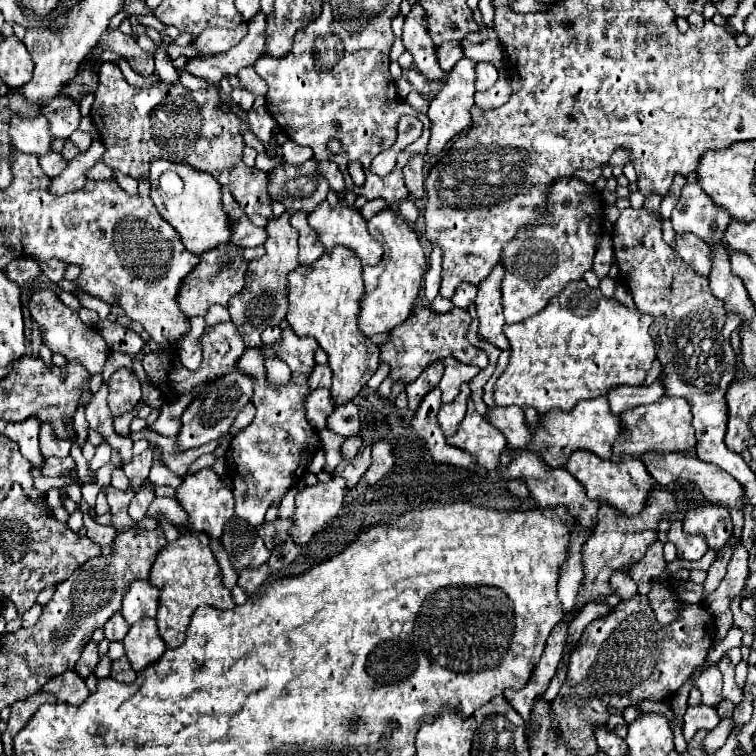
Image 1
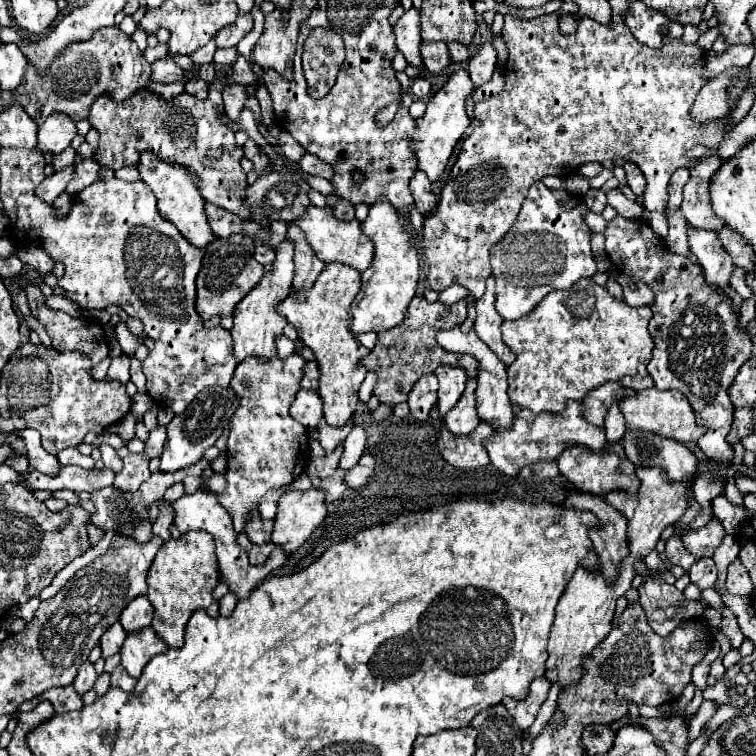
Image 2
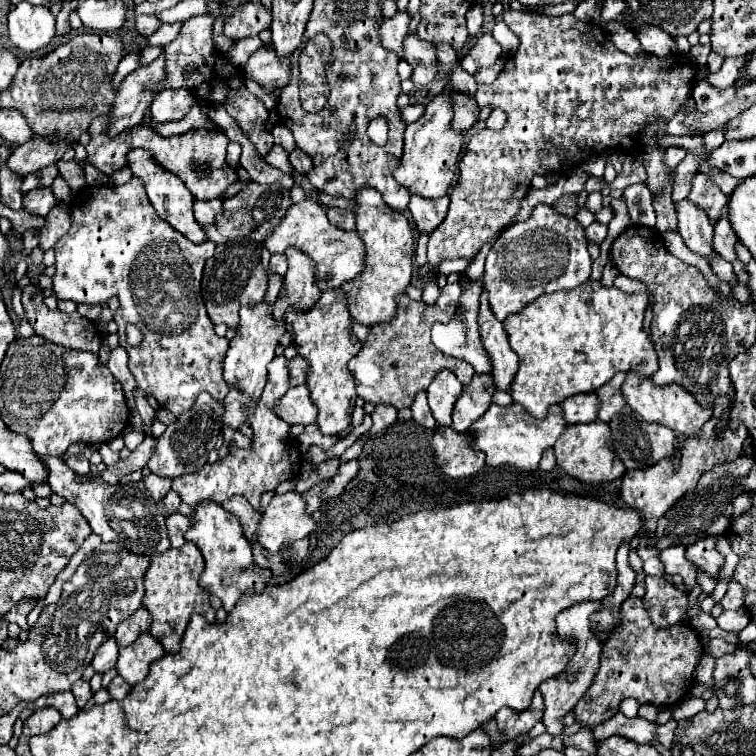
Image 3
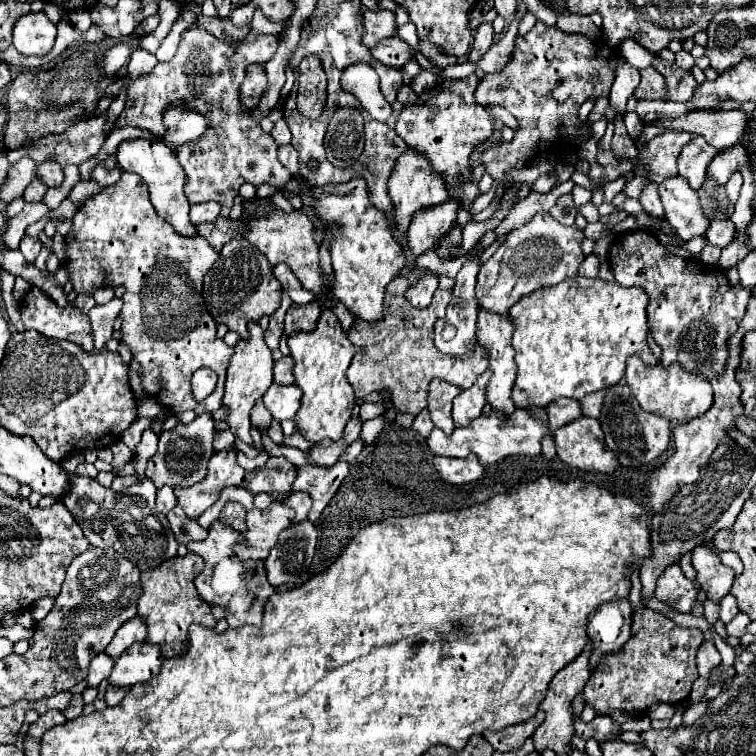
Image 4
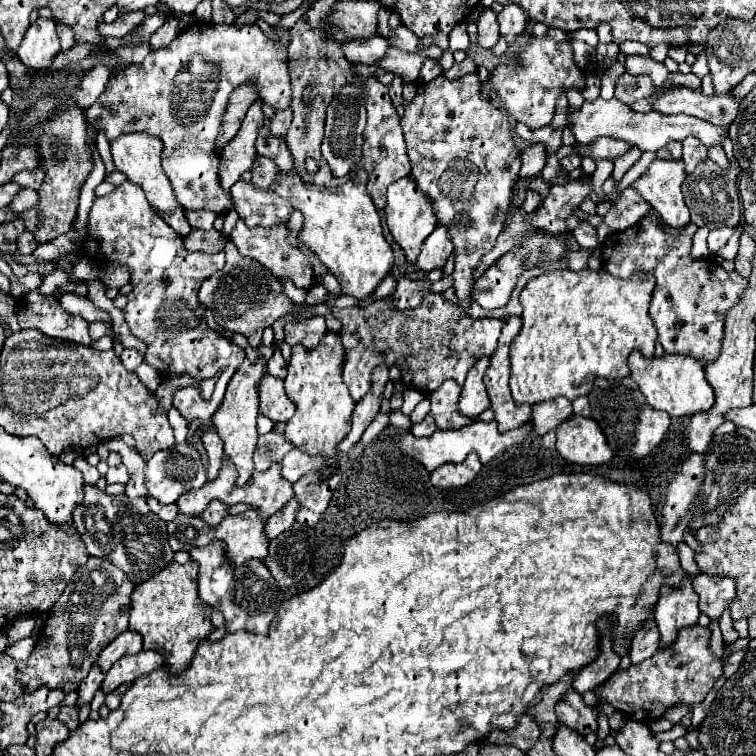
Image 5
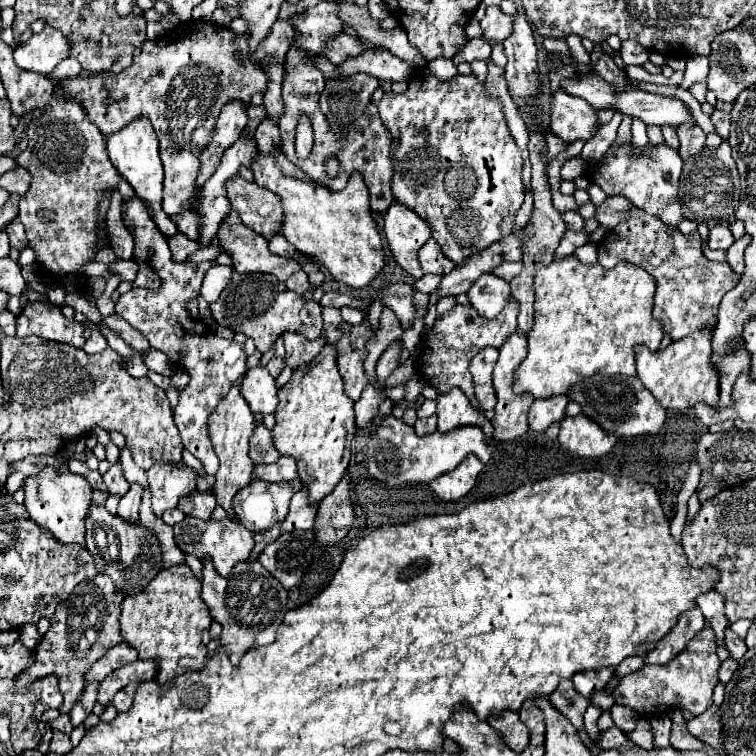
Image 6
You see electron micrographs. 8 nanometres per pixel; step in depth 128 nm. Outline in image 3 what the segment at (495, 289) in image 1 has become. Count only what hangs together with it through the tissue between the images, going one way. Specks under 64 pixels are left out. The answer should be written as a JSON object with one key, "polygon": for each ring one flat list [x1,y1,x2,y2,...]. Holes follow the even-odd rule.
{"polygon":[[488,292,480,294,480,314,478,314,478,324,480,324,480,338,486,348,486,352,492,358,494,366,494,384,500,390,508,390,510,382,518,370,518,356,512,352,504,324,496,320,492,314,492,308,488,304]]}

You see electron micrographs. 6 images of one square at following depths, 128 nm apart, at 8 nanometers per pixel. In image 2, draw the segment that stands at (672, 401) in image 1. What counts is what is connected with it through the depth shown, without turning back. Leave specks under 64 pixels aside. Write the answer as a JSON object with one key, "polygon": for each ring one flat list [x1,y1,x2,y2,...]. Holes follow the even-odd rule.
{"polygon":[[656,388,642,390,636,396,622,400,620,402,620,412,624,414,628,430,654,432,658,436,672,438,672,440,682,442,682,444,696,442,704,434,704,428,696,424,696,416,694,416,694,410,692,410,690,402,686,400,686,396,682,396,676,390,666,390,666,392,660,392]]}

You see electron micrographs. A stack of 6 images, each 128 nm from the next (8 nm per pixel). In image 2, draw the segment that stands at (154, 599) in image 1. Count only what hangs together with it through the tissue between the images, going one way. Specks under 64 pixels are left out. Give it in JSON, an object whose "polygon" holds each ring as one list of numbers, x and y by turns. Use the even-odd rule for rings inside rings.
{"polygon":[[136,596,136,600,132,600,120,614,120,624,124,626,126,632,132,632,150,626,152,618,154,618,154,608,148,596]]}

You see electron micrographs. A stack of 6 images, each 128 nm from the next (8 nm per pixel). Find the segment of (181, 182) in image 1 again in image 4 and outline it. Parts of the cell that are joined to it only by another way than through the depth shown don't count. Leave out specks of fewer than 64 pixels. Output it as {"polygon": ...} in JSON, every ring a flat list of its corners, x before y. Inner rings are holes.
{"polygon":[[124,140,118,146,118,164,124,172,138,174,150,192,150,202,154,204,160,218,164,218,180,236,196,236,196,226,188,218,188,198,184,196,184,170,178,164,178,158,172,148,168,148,164,142,152,142,152,140]]}

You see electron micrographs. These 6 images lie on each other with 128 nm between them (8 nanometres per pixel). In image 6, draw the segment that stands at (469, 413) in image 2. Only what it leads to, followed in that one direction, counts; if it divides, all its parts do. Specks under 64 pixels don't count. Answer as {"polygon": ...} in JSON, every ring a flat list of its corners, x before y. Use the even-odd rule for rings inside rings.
{"polygon":[[482,348,482,352,470,362,470,374,474,378,474,394,480,410,492,410,496,404,496,394,492,388,492,368,496,364,498,350]]}

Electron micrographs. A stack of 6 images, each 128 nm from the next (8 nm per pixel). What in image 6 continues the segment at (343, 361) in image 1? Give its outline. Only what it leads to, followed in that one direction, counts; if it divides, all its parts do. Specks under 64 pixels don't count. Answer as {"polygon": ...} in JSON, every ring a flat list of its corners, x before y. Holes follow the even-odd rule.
{"polygon":[[326,344,308,368,296,368,290,382,278,392,280,404,276,410,276,428,272,430,274,446,282,456,292,456,298,462,298,476,310,492,312,502,328,496,346,472,350,460,350,442,356,434,354,400,344,392,342,376,336,368,336,348]]}

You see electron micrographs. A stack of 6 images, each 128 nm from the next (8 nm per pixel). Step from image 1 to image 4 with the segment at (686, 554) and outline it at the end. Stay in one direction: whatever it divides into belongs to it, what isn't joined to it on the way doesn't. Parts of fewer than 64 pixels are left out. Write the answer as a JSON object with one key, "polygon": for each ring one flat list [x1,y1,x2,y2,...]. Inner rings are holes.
{"polygon":[[680,562,670,564,660,580,658,580,658,588,656,588,656,598,662,602,670,602,670,606,674,610,680,612,690,612,694,602,698,596,698,588,684,576]]}

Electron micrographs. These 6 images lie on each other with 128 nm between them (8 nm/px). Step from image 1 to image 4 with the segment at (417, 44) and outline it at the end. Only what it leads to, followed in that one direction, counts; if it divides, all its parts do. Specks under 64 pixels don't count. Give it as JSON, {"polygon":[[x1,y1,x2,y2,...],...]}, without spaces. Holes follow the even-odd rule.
{"polygon":[[364,10,364,26,366,26,366,34,364,34,364,44,368,48,372,48,372,44,378,44,384,38,394,36,394,32,398,30,396,26,396,14,390,10]]}

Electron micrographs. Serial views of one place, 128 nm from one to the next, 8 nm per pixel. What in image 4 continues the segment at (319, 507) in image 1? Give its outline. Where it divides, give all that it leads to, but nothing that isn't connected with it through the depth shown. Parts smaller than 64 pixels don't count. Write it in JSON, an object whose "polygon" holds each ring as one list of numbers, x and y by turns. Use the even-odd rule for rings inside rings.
{"polygon":[[272,504,266,510,250,510,246,516,248,532,246,532,246,542,234,546,234,552,238,554,240,560,266,560,268,550,276,544,278,534,284,532,294,522,296,512,286,506,286,504]]}

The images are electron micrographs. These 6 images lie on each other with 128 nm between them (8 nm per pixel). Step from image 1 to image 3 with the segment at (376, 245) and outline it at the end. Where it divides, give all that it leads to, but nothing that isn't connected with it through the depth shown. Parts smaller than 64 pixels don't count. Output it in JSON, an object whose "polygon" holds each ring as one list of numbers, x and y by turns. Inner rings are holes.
{"polygon":[[306,198,290,206,288,214,274,228,272,236,264,240,264,246,270,250,270,254,274,252,284,254,288,246,296,246,302,252,306,252,316,262,320,290,338,288,340,284,354,280,364,270,364,244,360,244,360,236,356,236,356,230,346,232,346,230,332,226,326,218,324,208,312,198]]}

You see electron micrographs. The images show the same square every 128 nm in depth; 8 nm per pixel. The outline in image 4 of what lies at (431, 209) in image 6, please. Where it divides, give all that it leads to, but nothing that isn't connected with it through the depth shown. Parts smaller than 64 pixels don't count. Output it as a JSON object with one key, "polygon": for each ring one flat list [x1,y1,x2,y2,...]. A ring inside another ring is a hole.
{"polygon":[[474,74,460,80,444,78,440,84,442,90,432,100,404,104,396,122,396,132,406,140,410,148,430,158,432,168,446,176,450,196,456,196,468,206,472,198,478,196,478,186,464,180,464,176,470,176,472,172,470,154,480,142,486,142,490,138,494,130,494,120,488,110,474,100,474,90,478,86,478,78],[472,256,462,270,456,274,456,286,454,286,454,294,452,300,448,304,446,316,434,324,434,344,442,354,452,354,452,356,462,356,466,352,474,350,476,344,476,314,478,314,478,302,474,296,474,288,476,288,476,274,478,274,478,260,476,256]]}

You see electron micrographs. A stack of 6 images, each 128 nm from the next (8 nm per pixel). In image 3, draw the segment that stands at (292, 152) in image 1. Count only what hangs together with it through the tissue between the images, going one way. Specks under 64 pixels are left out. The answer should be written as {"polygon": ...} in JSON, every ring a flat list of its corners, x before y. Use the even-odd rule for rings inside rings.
{"polygon":[[274,124,274,128,272,128,272,136,274,136,274,142,280,144,286,152,292,152,292,148,296,148,294,136,292,136,292,132,290,132,284,124]]}

